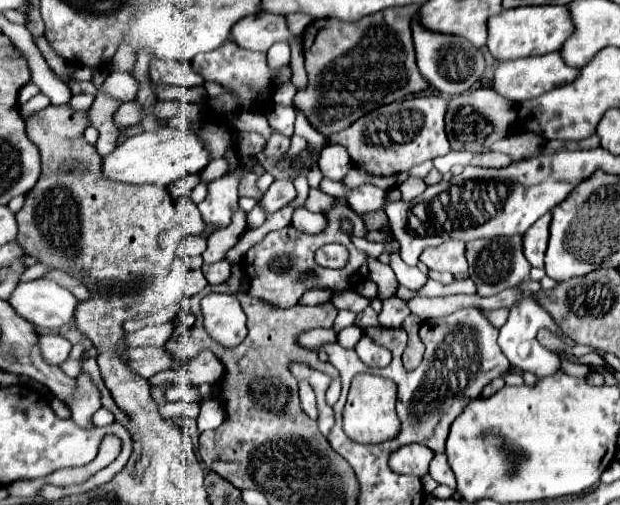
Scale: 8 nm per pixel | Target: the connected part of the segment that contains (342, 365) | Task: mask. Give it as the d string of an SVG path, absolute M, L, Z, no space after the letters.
M337 343L325 345L323 349L329 355L329 363L333 367L337 367L337 371L341 373L341 383L343 383L341 399L347 399L347 391L349 391L351 377L355 377L355 373L367 373L367 365L357 357L357 353L353 349L343 349Z

